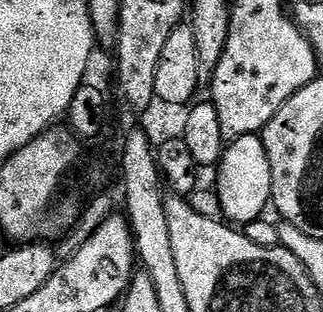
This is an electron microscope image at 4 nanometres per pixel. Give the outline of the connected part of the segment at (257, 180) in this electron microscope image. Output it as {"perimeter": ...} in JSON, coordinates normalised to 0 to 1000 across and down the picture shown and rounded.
{"perimeter":[[[802,429],[728,436],[697,468],[669,554],[663,609],[681,647],[681,689],[709,718],[759,721],[786,712],[820,686],[817,673],[833,673],[842,647],[836,503],[824,503],[824,465]]]}

